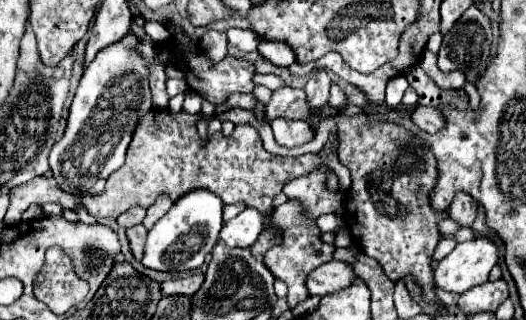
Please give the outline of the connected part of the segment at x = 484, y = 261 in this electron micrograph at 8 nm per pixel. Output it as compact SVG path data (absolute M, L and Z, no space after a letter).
M474 237L470 241L458 243L450 255L446 255L434 269L436 287L452 293L464 293L476 285L488 281L492 267L498 263L498 243L492 237Z

